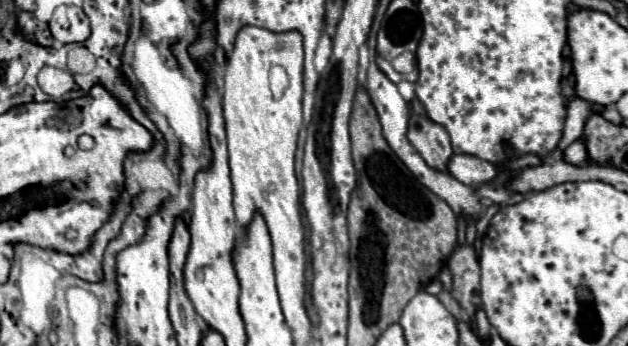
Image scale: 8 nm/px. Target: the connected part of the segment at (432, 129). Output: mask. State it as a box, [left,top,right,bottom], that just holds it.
[407,99,453,173]

